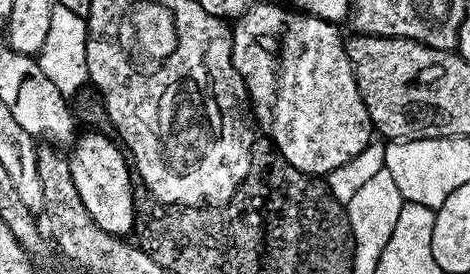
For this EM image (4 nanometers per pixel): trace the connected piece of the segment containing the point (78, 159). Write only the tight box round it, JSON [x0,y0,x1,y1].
[68,131,134,238]

